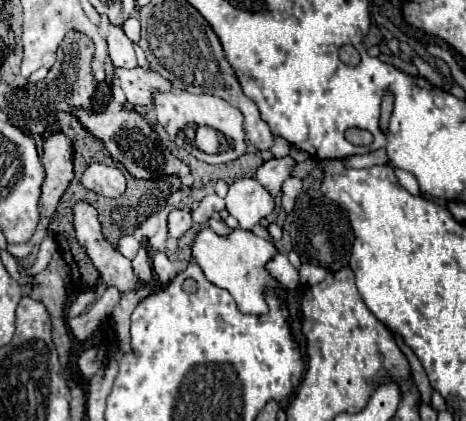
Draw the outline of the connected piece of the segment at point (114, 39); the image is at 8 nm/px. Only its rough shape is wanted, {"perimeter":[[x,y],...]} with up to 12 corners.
{"perimeter":[[109,25],[107,45],[115,67],[137,67],[133,43]]}

